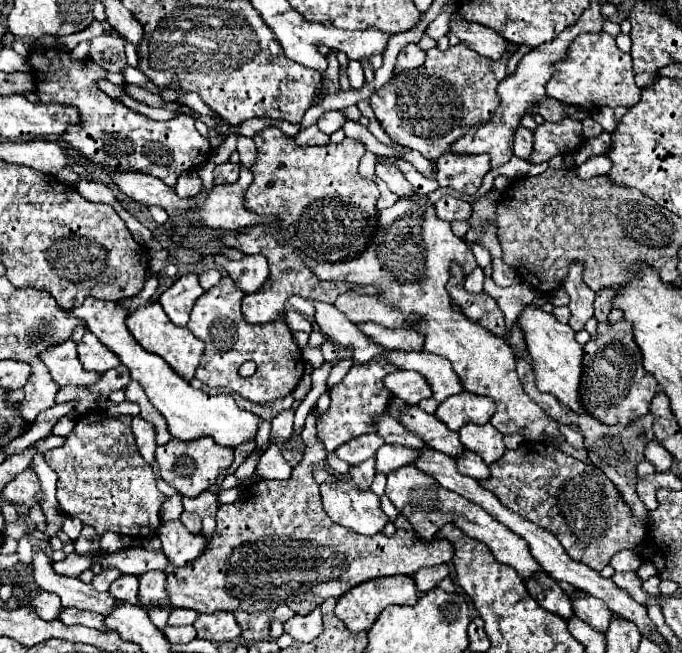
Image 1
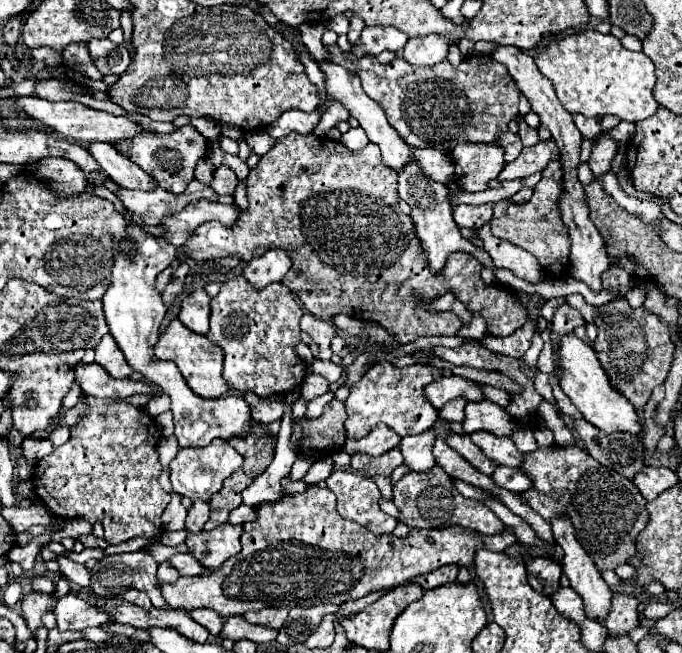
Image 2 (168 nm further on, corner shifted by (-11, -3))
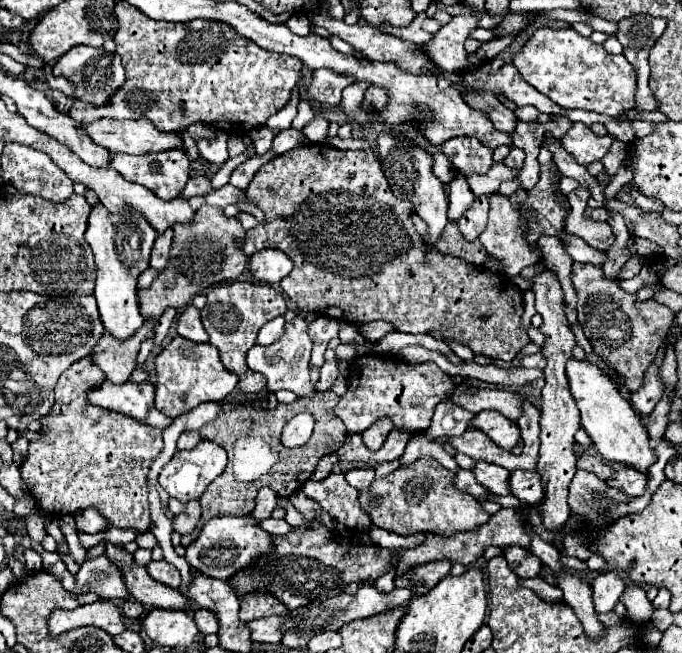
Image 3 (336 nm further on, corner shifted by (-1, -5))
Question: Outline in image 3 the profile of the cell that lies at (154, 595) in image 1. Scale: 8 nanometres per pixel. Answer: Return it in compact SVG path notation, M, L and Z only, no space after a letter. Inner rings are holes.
M151 561L147 565L147 571L155 581L159 581L159 583L163 583L167 587L173 587L173 589L179 587L179 581L181 581L179 571L171 563L167 563L167 561Z

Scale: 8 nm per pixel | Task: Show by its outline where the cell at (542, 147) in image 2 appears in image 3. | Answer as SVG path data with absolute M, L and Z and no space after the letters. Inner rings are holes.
M495 163L485 175L467 175L469 189L479 197L479 195L491 195L497 193L501 181L507 181L515 175L513 169L505 167L503 163Z

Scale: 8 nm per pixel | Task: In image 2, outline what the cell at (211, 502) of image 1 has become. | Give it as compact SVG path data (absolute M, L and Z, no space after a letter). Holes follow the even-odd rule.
M239 505L237 509L233 509L233 511L229 513L229 519L227 519L227 523L231 523L231 525L237 525L237 523L253 521L253 519L255 519L255 511L253 511L253 507Z

